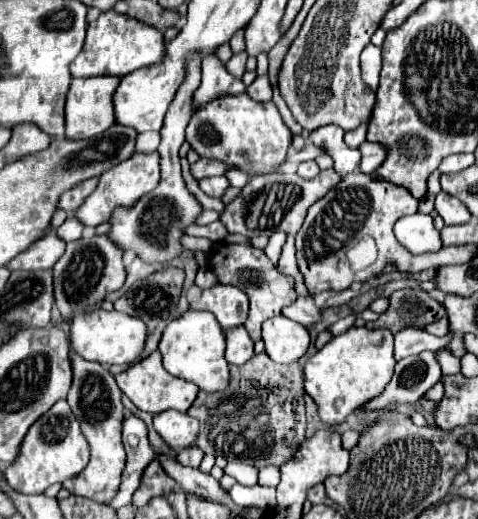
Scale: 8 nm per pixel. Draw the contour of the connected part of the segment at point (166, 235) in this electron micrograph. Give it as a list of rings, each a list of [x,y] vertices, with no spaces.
[[[193,52],[187,56],[185,62],[185,78],[181,82],[181,88],[177,90],[165,120],[163,128],[159,130],[161,134],[161,144],[159,144],[159,164],[161,164],[161,180],[159,186],[149,192],[149,196],[143,196],[129,212],[113,212],[111,220],[111,240],[121,244],[123,250],[133,250],[137,252],[139,258],[145,262],[167,262],[181,252],[179,238],[183,236],[181,228],[189,226],[197,220],[201,214],[201,204],[193,198],[193,194],[185,188],[183,176],[181,176],[181,164],[179,164],[179,148],[185,142],[185,124],[189,122],[193,114],[193,94],[201,84],[201,54]]]

